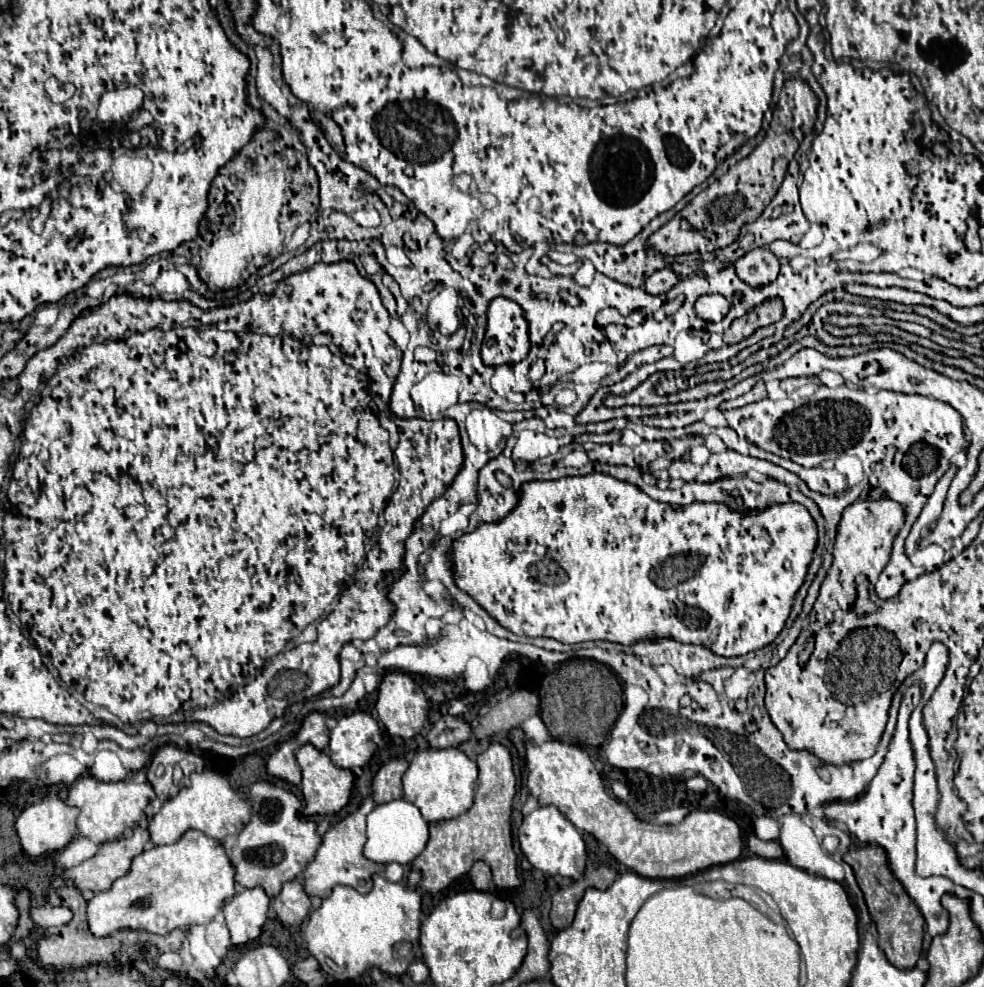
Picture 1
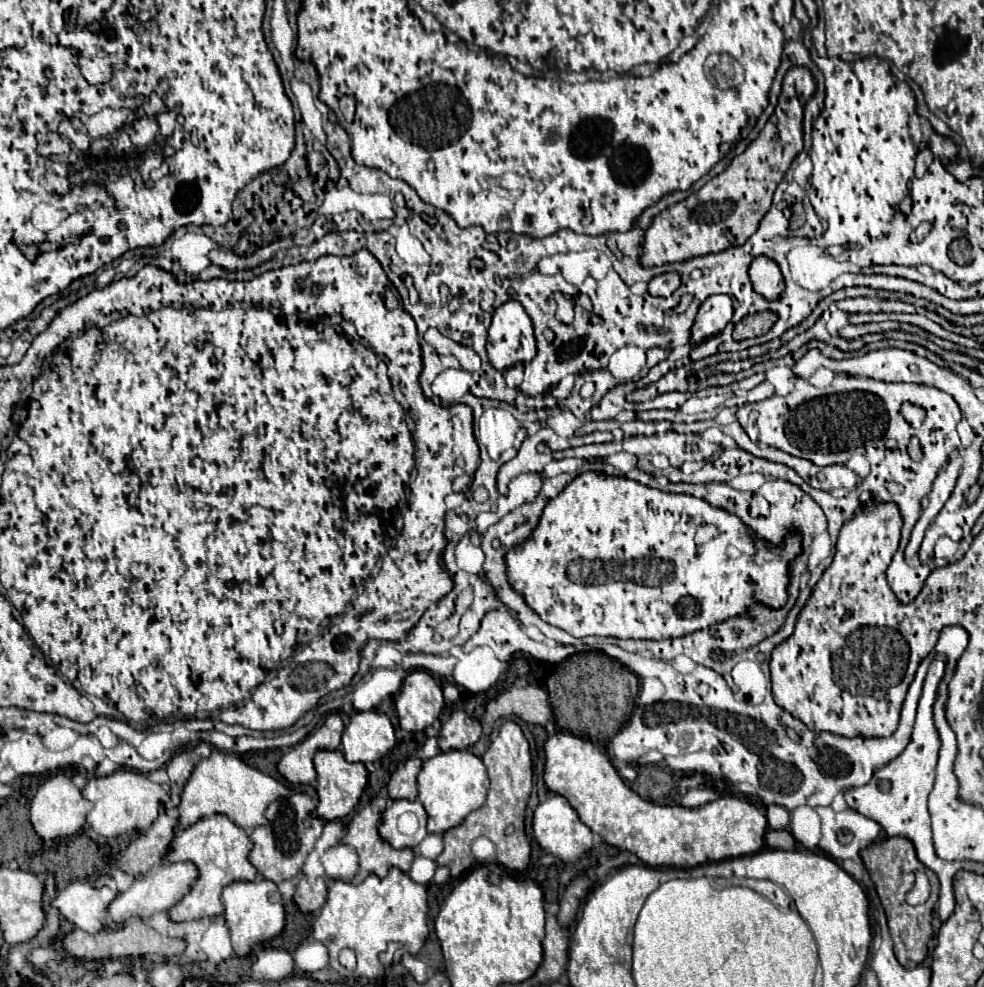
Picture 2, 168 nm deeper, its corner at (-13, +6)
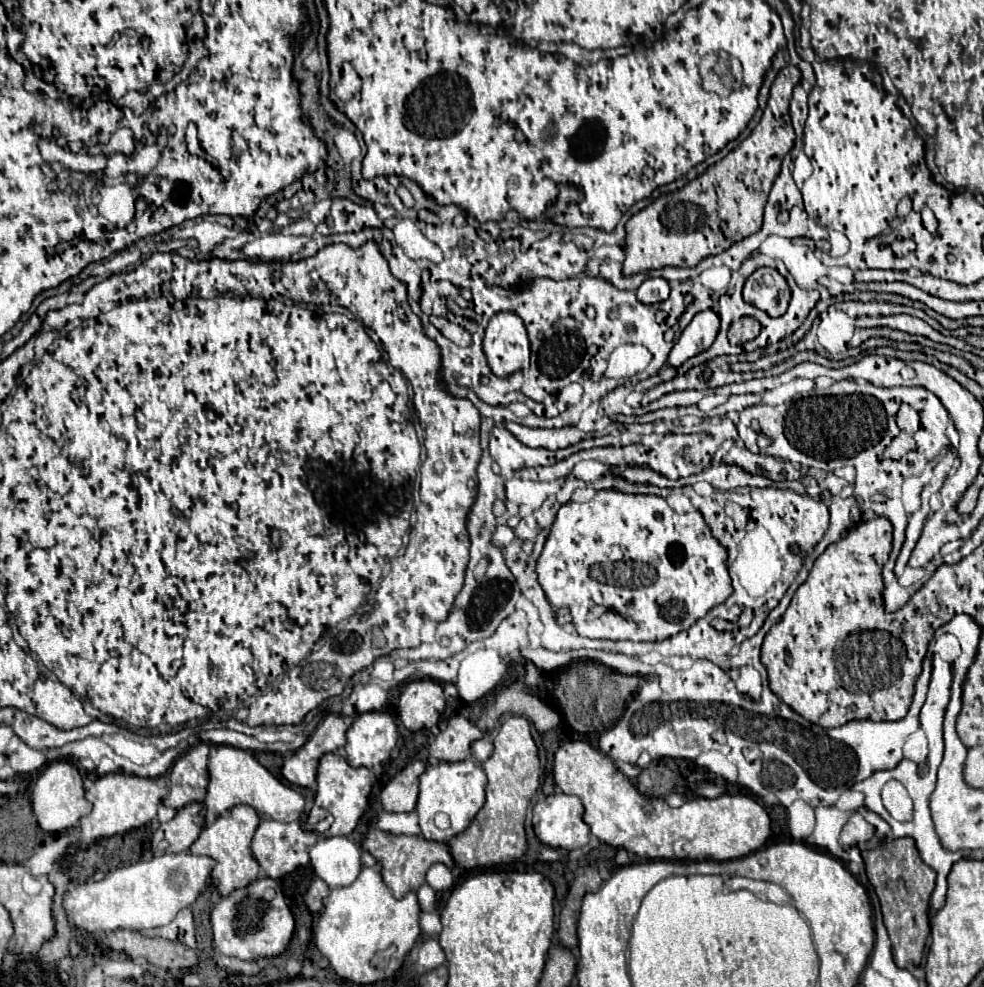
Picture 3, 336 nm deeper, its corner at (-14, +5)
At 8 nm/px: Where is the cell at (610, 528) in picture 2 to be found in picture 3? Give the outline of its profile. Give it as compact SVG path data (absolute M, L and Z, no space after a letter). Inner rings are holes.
M610 489L598 491L588 503L570 501L560 507L544 551L538 557L536 573L548 601L572 615L580 635L588 639L664 641L678 631L688 629L714 605L728 599L732 585L726 569L726 557L726 549L712 537L698 511L680 515L672 511L662 497L624 495Z

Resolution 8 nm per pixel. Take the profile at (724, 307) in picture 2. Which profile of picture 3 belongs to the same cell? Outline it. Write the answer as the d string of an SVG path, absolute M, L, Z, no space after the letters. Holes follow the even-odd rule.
M708 309L708 311L698 313L690 321L690 325L682 331L680 339L674 343L674 347L668 355L668 363L672 367L680 367L690 357L706 351L714 343L718 329L720 329L720 319L714 311Z

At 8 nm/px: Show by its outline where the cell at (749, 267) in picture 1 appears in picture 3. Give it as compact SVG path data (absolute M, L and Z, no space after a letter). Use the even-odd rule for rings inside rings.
M762 267L748 277L744 285L744 301L762 309L770 317L782 317L790 303L790 287L776 269Z

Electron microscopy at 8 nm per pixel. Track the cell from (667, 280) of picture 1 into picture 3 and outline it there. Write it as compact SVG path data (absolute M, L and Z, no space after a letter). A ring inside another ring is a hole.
M648 277L636 291L636 297L640 303L646 303L646 305L652 305L652 303L660 303L664 299L668 299L668 293L670 293L670 287L668 287L668 281L662 279L662 277Z

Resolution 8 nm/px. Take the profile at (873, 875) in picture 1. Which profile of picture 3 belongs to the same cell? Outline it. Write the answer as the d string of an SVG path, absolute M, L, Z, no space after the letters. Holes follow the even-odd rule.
M910 837L894 839L876 849L864 851L862 857L866 863L868 879L874 885L874 891L880 899L884 925L892 941L894 961L900 969L914 971L924 957L926 939L930 935L928 901L935 887L936 873L920 859L916 845L912 849Z

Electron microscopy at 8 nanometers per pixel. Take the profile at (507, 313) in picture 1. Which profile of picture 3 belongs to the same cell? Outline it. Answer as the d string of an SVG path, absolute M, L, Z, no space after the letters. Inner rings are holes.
M496 313L486 327L482 347L496 377L508 377L528 367L530 341L516 313Z

